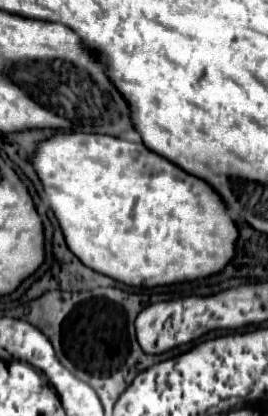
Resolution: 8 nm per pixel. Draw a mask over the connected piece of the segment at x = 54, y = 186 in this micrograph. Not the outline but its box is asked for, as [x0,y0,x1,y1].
[33,132,237,288]

